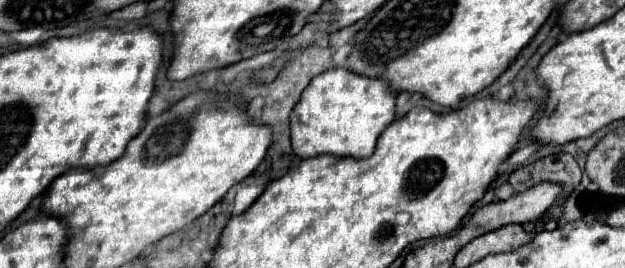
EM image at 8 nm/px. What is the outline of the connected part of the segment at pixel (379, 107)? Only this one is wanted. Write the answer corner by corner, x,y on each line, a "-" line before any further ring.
337,67
327,69
311,79
307,89
301,95
301,101
295,105
291,113
291,145
293,151
301,159
309,159
315,155
331,153
331,155
351,155
357,159
369,157
375,151
375,143
385,131
385,127
395,119
395,101
397,93
391,89
391,85
381,77
367,77
357,75
349,67

